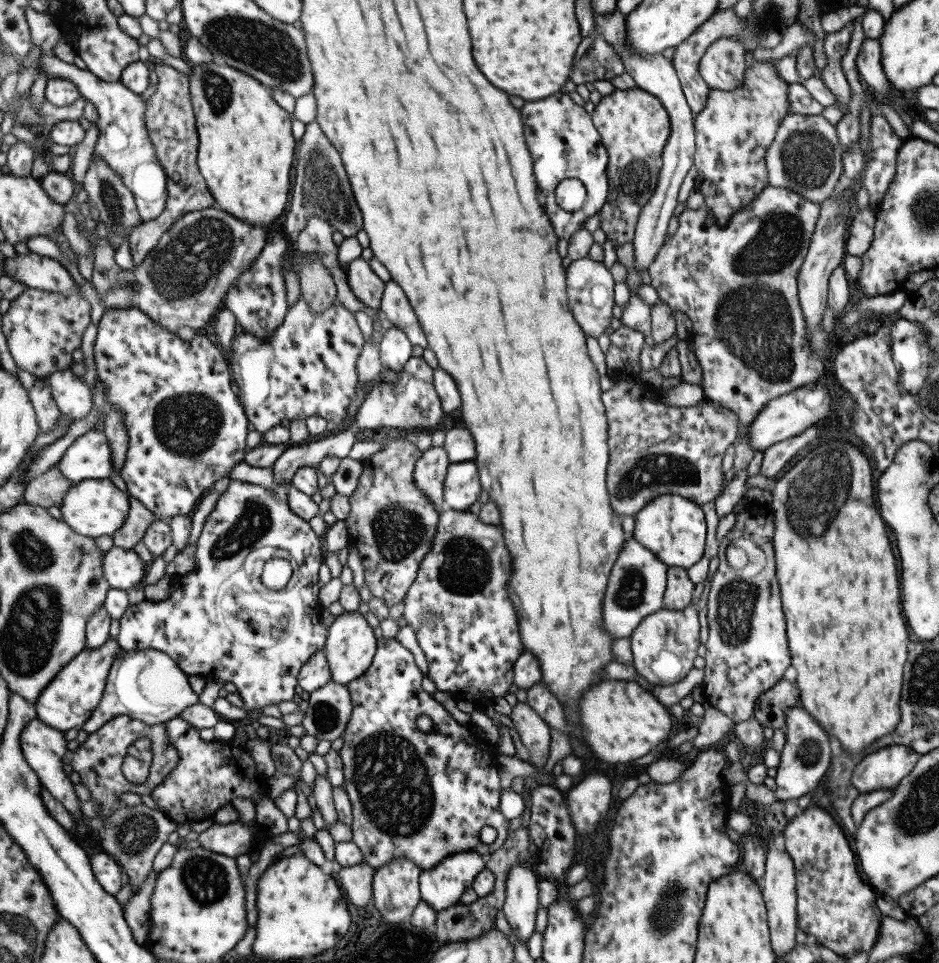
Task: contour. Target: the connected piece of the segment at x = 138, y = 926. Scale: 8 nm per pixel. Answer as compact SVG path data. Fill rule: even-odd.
M155 871L149 872L145 881L143 881L143 885L141 885L141 889L135 892L135 895L131 896L122 907L122 915L130 928L133 940L138 945L142 945L149 934L150 901L157 873Z

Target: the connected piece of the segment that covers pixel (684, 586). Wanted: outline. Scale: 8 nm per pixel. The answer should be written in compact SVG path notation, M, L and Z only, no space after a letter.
M681 567L666 568L666 585L662 596L665 609L685 608L691 600L694 584Z

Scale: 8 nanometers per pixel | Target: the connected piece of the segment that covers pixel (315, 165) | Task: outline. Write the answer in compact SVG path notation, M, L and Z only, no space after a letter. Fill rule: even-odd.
M316 121L307 123L301 139L296 143L289 169L289 210L284 213L283 232L290 242L303 230L310 216L324 218L332 226L332 230L340 232L344 238L355 236L362 229L362 216L342 165L339 153L332 147Z

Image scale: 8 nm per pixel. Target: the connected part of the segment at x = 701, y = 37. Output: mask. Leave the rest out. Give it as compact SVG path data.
M729 7L720 11L715 11L703 24L696 28L689 36L685 37L683 42L677 43L674 46L674 52L671 56L671 67L676 72L678 81L680 82L682 93L684 94L686 103L689 105L690 111L693 114L698 113L704 108L706 98L710 88L707 83L701 78L697 66L705 49L715 40L722 36L733 37L737 34L746 32L745 18L739 18L735 15L733 7Z

